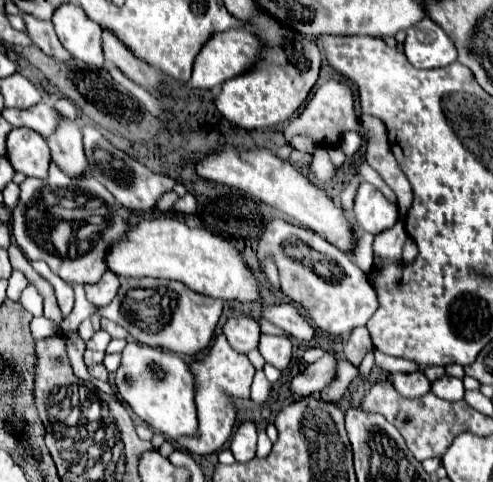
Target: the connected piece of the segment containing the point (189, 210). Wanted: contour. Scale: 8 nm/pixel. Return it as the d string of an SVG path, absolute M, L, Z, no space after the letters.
M186 192L186 196L182 196L182 198L178 198L174 202L172 210L178 212L178 214L194 214L196 212L196 200L194 200L194 196L190 192Z

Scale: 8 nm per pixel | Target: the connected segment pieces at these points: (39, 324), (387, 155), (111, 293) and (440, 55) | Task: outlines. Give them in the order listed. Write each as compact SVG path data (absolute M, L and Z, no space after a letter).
M44 316L32 318L32 336L34 336L34 340L58 336L58 334L60 334L60 328L58 328L58 324L54 324L52 320L48 320L48 318L44 318Z
M368 114L368 116L362 116L362 126L366 129L369 137L366 144L366 160L384 178L384 182L396 192L400 220L402 220L412 204L410 182L390 150L386 126L382 124L382 120Z
M108 270L94 286L84 286L86 298L88 298L94 306L98 306L98 308L110 304L110 302L114 300L114 296L116 296L118 288L120 288L120 278L118 278L118 274L110 272L110 270Z
M428 16L406 30L404 54L416 68L442 68L456 60L456 48L446 32Z

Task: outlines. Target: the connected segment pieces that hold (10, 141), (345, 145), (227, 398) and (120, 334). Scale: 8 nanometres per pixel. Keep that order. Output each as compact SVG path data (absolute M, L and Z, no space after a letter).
M14 128L6 138L6 156L16 172L34 178L46 178L52 162L50 148L38 132L30 128Z
M346 132L346 134L342 136L342 150L344 150L344 154L346 154L346 156L352 156L352 154L356 154L356 152L360 150L360 144L362 144L362 138L360 138L360 134Z
M224 334L214 338L214 344L208 350L208 354L202 360L192 362L190 370L196 382L194 402L198 408L198 432L194 436L178 438L176 446L192 454L204 456L204 454L222 450L224 442L230 438L232 424L236 424L236 404L234 402L236 398L250 398L250 384L252 384L256 370L250 364L246 354L238 354L236 350L232 350Z
M102 320L102 330L106 330L112 338L126 338L128 336L128 332L122 326L118 326L116 322L110 322L110 320Z

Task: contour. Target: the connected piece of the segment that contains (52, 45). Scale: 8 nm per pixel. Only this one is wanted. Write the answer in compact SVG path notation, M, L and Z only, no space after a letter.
M24 14L24 22L26 22L26 30L32 38L32 42L50 58L54 60L60 60L60 62L68 62L72 60L70 52L64 50L64 46L60 44L56 32L54 32L54 26L52 22L44 22L44 20L38 20L30 14Z

